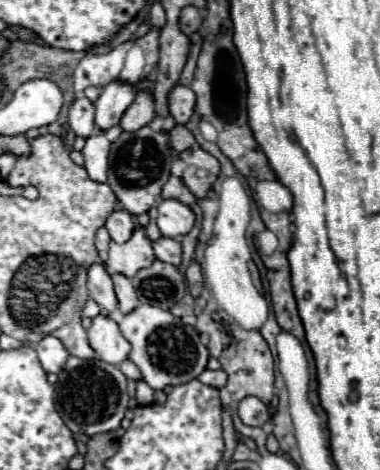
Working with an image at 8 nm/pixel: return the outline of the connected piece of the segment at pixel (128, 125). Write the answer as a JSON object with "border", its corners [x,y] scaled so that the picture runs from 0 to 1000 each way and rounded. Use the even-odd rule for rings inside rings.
{"border":[[[366,194],[350,211],[350,219],[334,228],[334,236],[324,240],[313,270],[318,279],[366,279],[371,270],[392,266],[408,249],[408,232],[397,232],[397,198],[387,194]]]}

